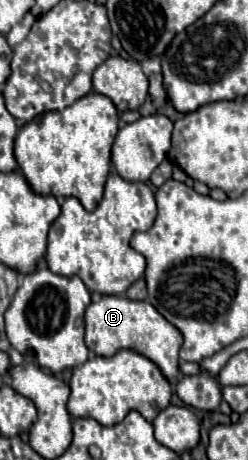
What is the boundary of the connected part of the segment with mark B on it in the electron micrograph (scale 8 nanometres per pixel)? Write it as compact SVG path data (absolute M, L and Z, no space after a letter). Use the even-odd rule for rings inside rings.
M102 295L100 301L92 301L86 309L86 347L100 357L112 357L120 349L132 349L152 359L166 379L174 383L180 377L178 351L182 345L182 333L170 325L148 301L132 301L124 295Z

